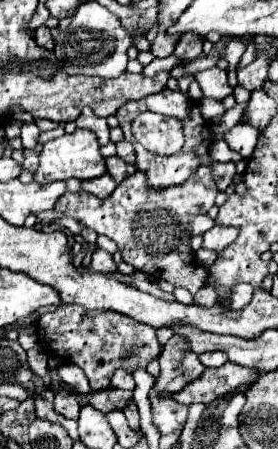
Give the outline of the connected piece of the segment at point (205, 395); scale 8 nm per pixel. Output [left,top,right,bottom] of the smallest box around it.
[172,362,260,404]

